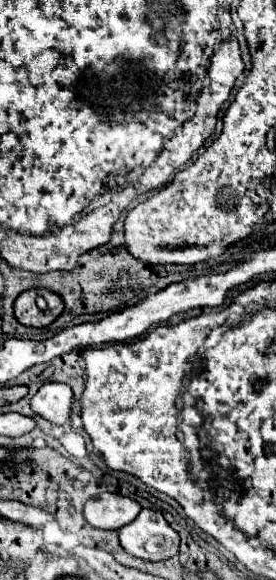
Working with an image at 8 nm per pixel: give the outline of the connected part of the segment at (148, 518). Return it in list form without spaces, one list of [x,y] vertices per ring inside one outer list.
[[[143,508],[131,524],[119,528],[119,542],[127,554],[143,560],[165,560],[175,556],[179,550],[179,534],[167,524],[161,512],[147,508]]]

